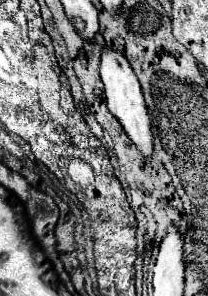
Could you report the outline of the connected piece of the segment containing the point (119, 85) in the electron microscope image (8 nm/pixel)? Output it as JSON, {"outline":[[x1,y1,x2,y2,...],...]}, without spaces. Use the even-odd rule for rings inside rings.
{"outline":[[103,46,101,48,99,72,101,72,101,80,105,84,105,98,107,98,109,112,121,122,123,130,133,140,133,144,141,150,141,154,151,156,151,152,153,152,151,120,147,116,147,106,145,106,145,100,143,100,143,94,141,94,141,86,137,82,137,76,133,74,133,68,129,66,127,58,121,52,117,52,117,50,109,48,109,46]]}

